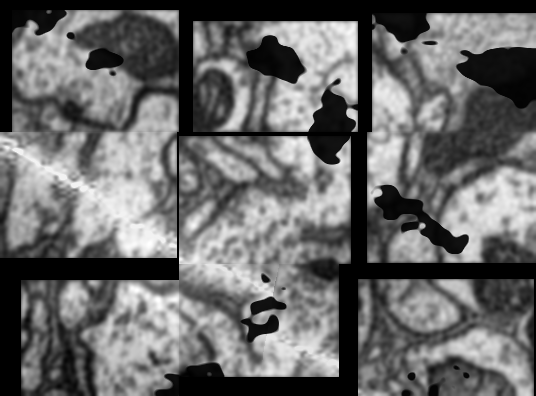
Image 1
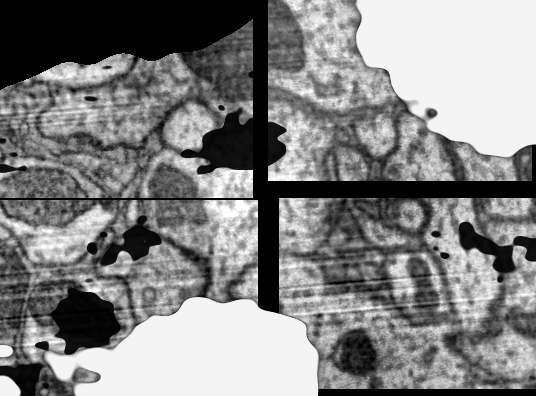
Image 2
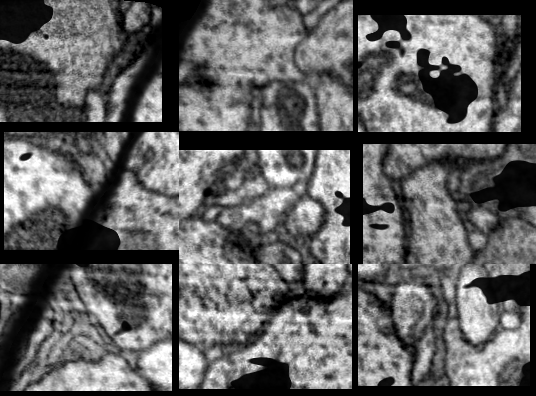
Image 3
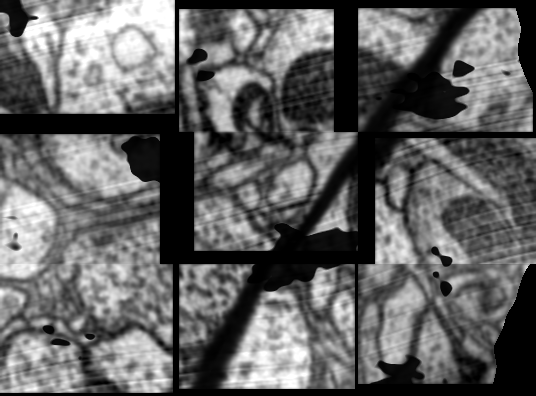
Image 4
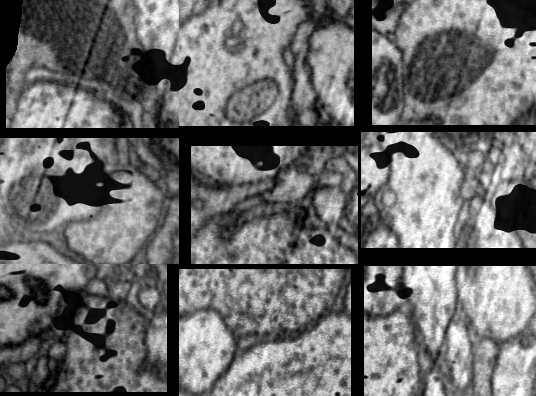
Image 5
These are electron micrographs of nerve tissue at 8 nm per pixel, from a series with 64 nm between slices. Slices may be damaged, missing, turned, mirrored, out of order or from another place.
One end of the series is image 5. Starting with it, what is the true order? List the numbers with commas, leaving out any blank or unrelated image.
5, 4, 1, 3, 2

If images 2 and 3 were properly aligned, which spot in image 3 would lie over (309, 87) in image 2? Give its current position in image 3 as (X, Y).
(280, 329)

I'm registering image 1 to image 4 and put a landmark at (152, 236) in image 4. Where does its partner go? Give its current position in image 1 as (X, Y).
(285, 223)

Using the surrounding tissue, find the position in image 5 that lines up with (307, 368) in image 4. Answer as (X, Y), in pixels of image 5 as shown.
(420, 391)

